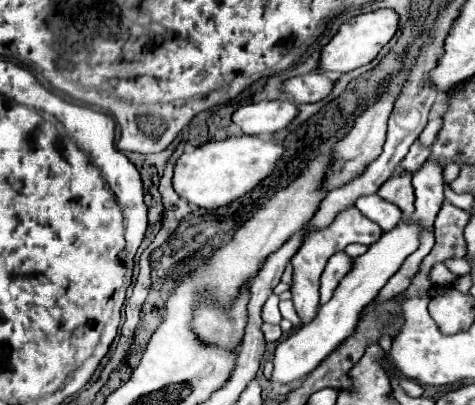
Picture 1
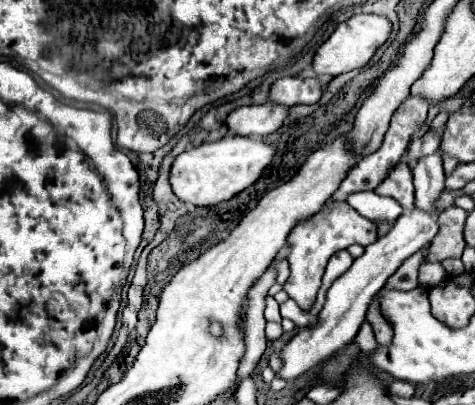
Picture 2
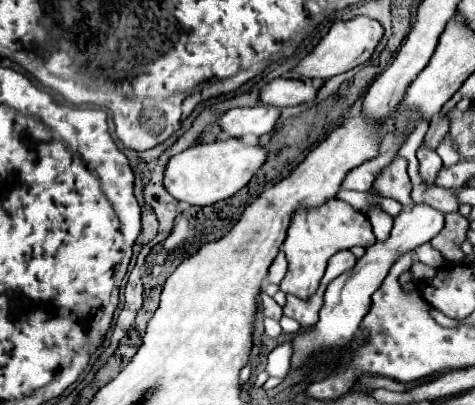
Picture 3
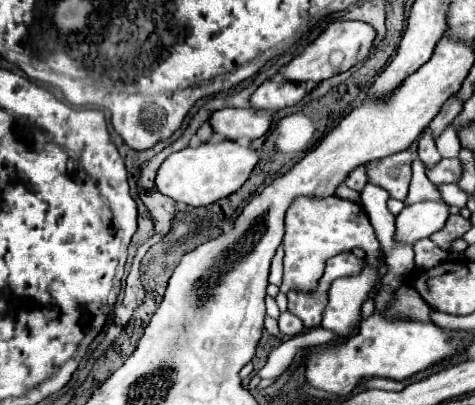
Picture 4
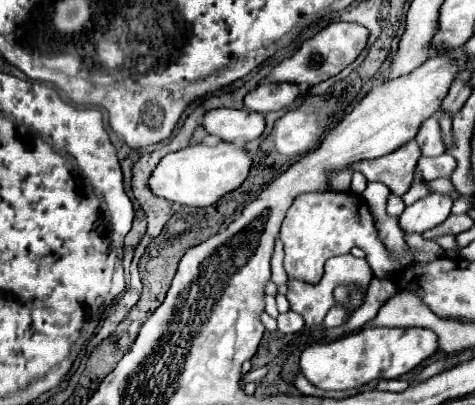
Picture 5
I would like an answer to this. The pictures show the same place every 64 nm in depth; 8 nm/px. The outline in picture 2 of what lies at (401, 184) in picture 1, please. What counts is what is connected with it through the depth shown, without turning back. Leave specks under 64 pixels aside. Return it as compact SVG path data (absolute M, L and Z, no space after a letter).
M400 162L390 174L388 178L374 190L380 196L388 196L394 198L398 204L402 204L402 208L406 212L414 210L414 186L412 186L412 170Z

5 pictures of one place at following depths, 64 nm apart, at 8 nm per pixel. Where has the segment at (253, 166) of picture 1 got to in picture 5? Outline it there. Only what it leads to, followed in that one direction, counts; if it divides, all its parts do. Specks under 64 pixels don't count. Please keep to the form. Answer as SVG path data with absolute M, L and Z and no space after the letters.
M220 142L216 146L196 144L186 146L178 152L166 154L150 176L150 188L156 196L184 204L184 206L212 206L224 194L236 190L248 176L252 166L252 156L230 142Z

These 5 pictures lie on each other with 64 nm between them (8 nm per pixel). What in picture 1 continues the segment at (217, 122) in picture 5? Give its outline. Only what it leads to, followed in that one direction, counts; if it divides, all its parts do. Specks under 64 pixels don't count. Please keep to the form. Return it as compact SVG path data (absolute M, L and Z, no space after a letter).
M262 100L238 108L232 122L238 124L244 134L264 136L284 130L296 116L298 104L294 100Z

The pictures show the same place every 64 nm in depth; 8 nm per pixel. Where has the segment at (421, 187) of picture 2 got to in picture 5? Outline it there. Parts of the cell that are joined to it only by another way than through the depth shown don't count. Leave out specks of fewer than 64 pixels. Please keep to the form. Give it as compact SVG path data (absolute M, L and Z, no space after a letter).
M436 116L428 118L420 126L416 142L422 150L422 156L440 156L440 154L444 154L444 146L442 146L442 138L440 138L440 126L438 126Z

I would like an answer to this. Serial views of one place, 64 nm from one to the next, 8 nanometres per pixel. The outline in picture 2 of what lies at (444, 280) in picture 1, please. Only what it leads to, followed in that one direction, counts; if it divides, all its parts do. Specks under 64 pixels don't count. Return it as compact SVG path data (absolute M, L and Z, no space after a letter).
M424 262L424 264L420 266L420 276L418 276L418 280L420 280L420 286L422 286L422 288L432 288L432 286L440 284L440 282L446 280L446 278L448 278L448 272L444 270L442 264L428 264L428 262Z

